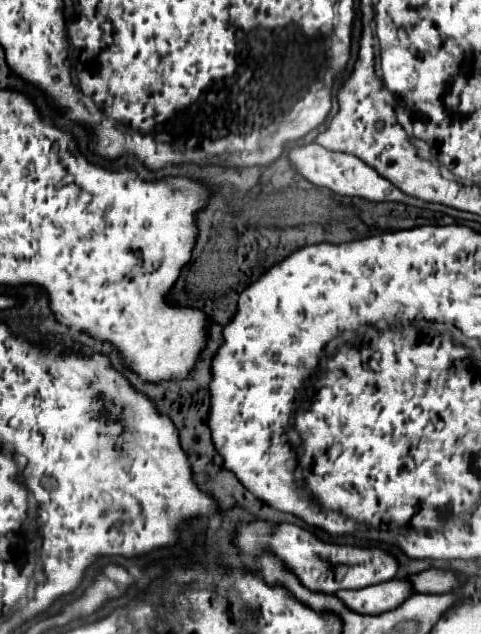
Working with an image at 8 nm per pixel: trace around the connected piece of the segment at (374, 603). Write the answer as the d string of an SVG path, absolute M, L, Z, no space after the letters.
M394 578L376 586L360 588L360 590L340 590L336 596L354 612L360 614L380 614L392 608L398 608L412 592L408 588L408 580Z

